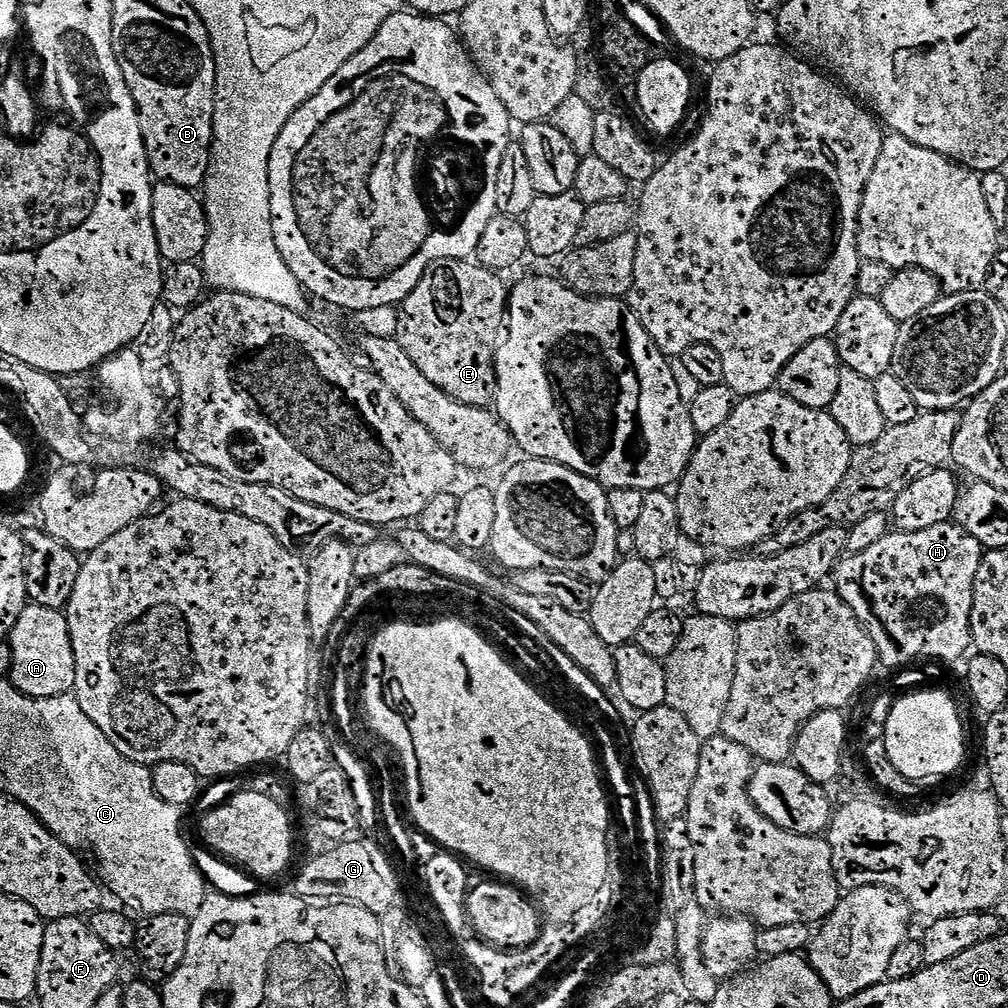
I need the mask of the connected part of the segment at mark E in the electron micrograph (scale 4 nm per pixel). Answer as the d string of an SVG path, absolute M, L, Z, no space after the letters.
M439 260L422 274L418 286L405 298L399 309L398 339L406 354L413 359L422 374L436 387L440 387L458 403L488 408L496 399L495 356L498 347L496 335L500 323L505 323L509 307L509 289L499 280L497 273L468 260Z

